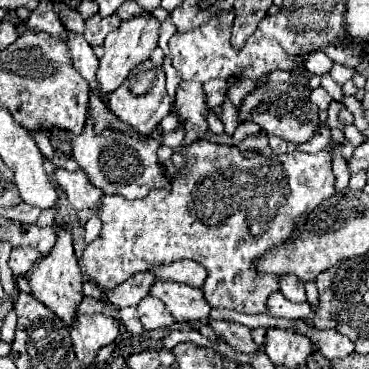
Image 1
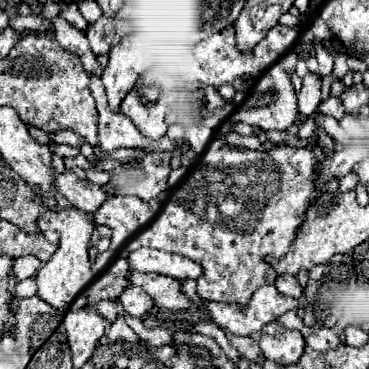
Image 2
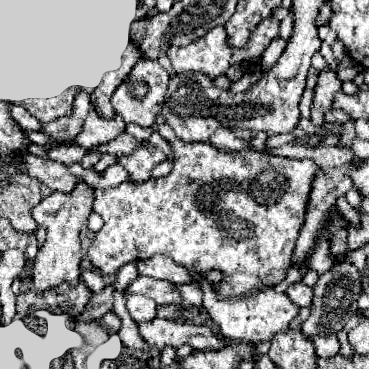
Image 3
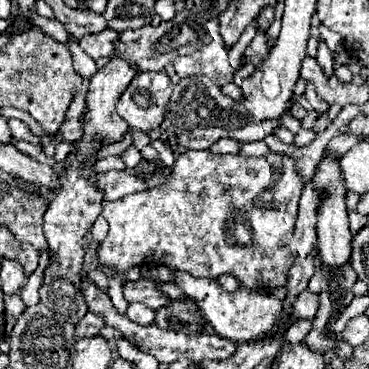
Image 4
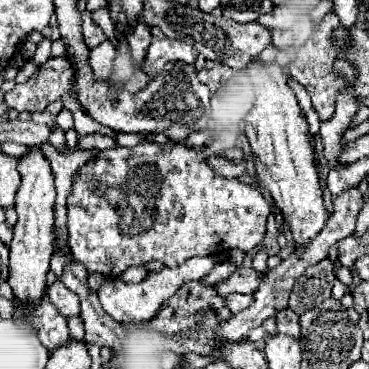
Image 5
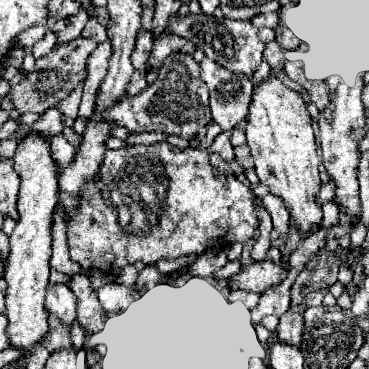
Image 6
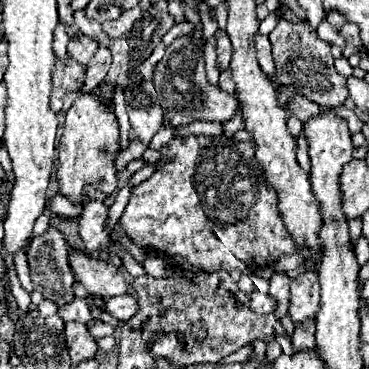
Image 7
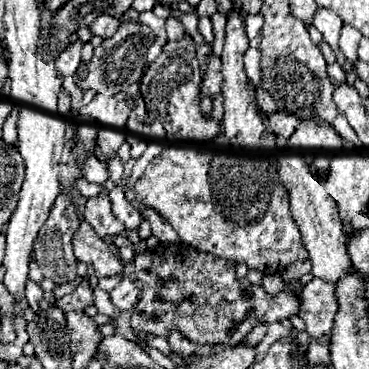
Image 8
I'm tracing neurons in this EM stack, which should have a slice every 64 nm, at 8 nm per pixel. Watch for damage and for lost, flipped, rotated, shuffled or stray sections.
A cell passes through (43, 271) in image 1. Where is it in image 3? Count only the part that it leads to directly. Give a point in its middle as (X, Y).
(59, 261)

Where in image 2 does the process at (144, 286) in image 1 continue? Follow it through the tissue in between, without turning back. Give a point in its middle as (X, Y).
(113, 284)

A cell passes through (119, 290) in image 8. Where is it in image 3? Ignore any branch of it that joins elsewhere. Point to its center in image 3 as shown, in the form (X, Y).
(141, 308)

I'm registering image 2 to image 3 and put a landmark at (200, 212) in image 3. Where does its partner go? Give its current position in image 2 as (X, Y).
(191, 205)

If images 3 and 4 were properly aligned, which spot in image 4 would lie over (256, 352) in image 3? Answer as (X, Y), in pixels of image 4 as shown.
(260, 360)

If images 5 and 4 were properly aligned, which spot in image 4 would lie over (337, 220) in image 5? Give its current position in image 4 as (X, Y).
(35, 228)

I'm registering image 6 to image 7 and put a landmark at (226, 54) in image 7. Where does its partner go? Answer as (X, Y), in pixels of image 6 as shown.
(138, 62)

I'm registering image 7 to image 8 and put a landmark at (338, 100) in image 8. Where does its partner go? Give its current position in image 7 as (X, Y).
(346, 84)

